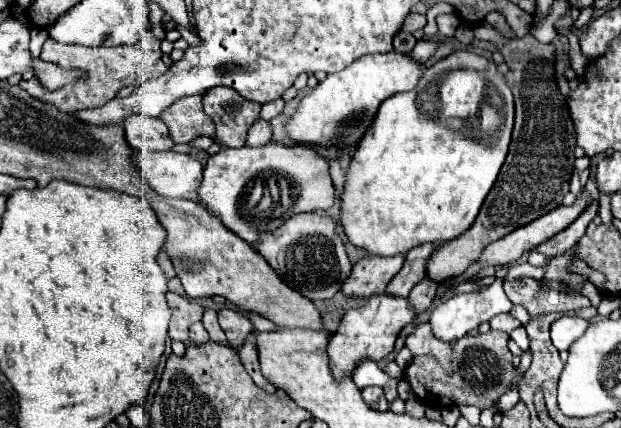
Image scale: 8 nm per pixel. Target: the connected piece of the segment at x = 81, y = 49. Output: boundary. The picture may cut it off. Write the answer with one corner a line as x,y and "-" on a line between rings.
150,25
146,27
142,39
136,45
118,45
118,47
84,47
84,45
64,45
54,39
46,39
42,45
40,53
42,61
54,63
66,71
84,71
86,75
78,79
76,83
68,83
58,91
48,91
46,87
40,85
36,77
32,79
22,79
18,85
28,91
32,97
48,103
56,103
62,111
82,111
82,109
96,109
106,105
110,99
116,97
118,89
122,87
138,87
140,83
160,77
162,73
168,71
168,65
162,59
160,51
160,39
156,39
150,31

